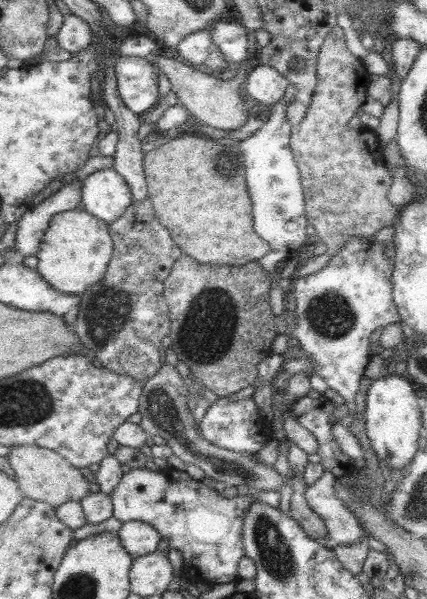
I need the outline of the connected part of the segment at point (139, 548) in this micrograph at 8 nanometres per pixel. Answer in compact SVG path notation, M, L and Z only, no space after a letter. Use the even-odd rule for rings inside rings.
M144 521L123 522L118 534L121 536L123 546L135 558L155 553L162 538L153 525Z

